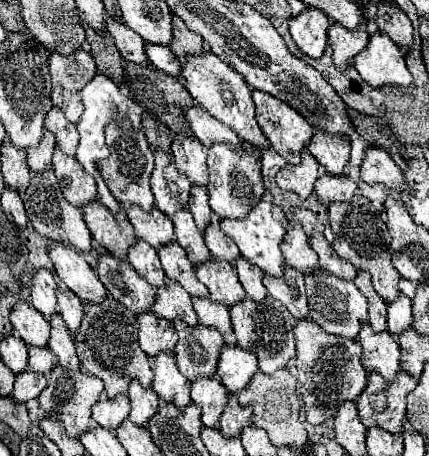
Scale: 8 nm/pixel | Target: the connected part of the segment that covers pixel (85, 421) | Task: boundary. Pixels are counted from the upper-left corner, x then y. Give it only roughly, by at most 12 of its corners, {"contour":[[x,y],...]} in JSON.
{"contour":[[49,373],[39,405],[69,437],[91,427],[103,383],[91,373]]}

